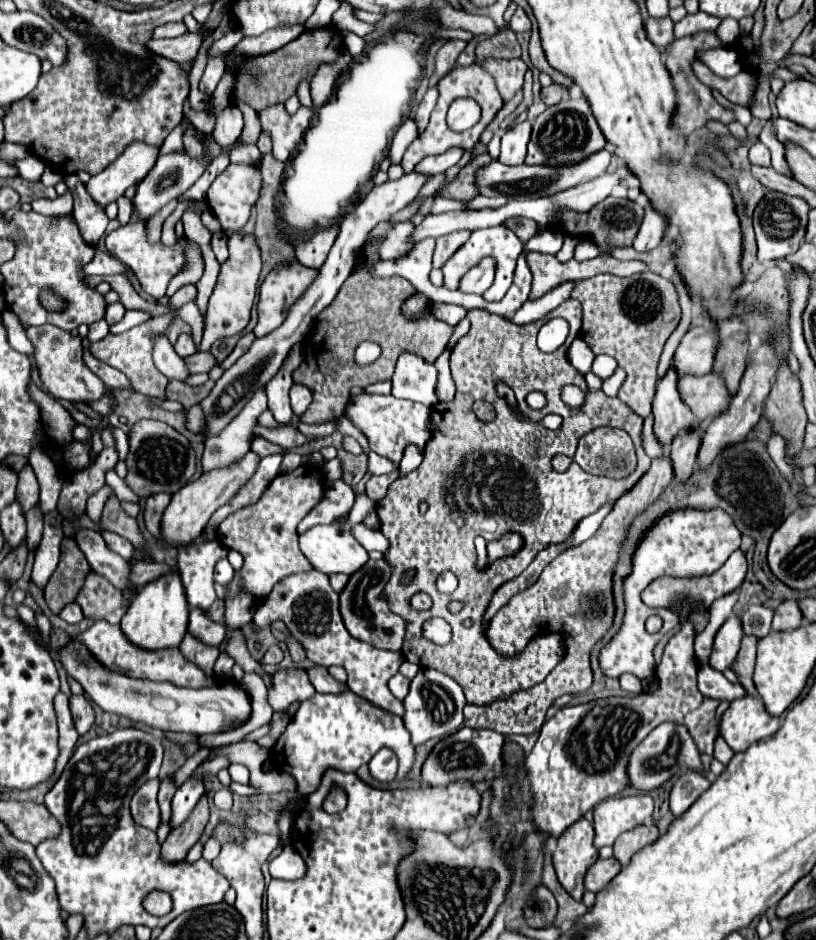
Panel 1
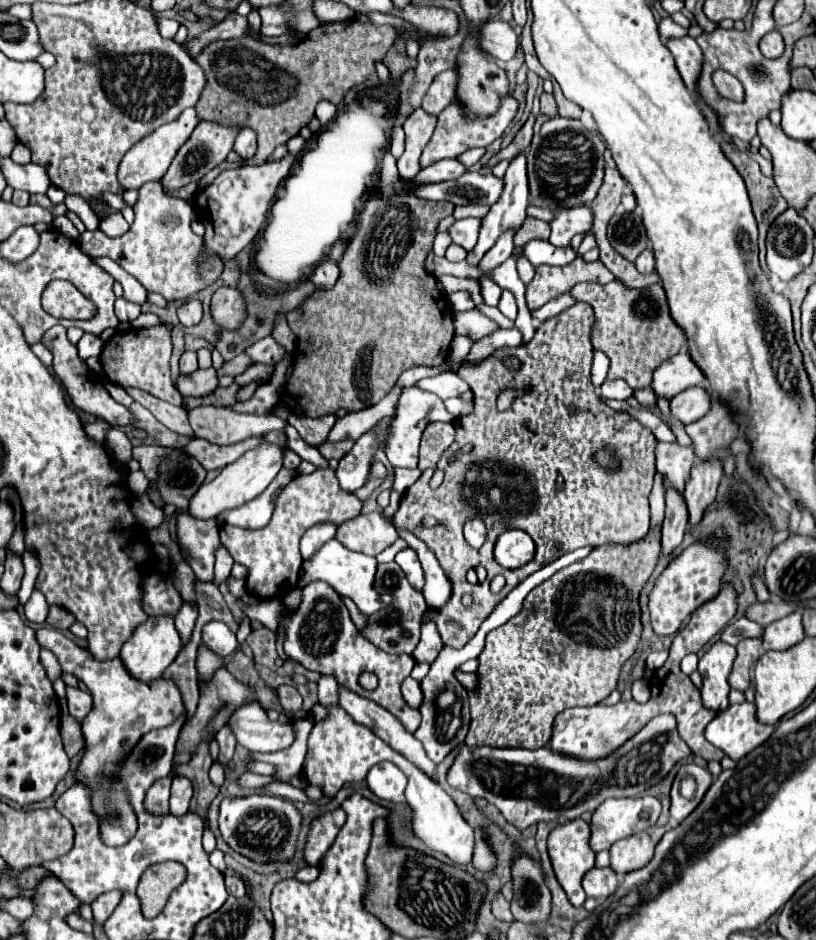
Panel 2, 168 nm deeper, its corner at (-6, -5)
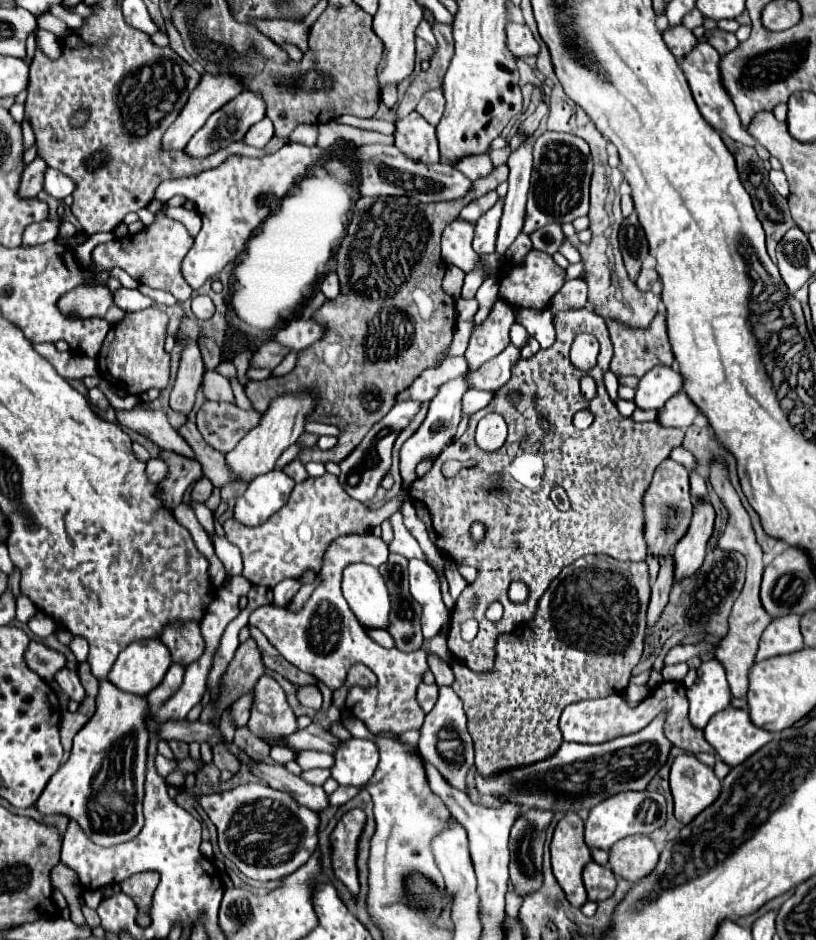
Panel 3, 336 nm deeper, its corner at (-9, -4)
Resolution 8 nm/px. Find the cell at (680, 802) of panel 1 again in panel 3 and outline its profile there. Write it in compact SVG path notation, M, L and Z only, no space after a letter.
M681 754L671 766L671 794L675 800L675 818L681 824L691 822L721 792L713 768L701 764L691 754Z

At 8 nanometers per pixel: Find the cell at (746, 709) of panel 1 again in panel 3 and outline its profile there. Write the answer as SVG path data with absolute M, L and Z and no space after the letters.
M733 706L717 712L703 732L705 740L717 750L717 756L729 766L741 764L773 738L771 732L753 726L747 710Z

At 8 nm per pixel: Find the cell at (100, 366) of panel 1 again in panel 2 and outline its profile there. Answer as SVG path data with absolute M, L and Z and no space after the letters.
M126 389L126 393L142 403L148 411L152 411L152 415L162 423L166 425L168 429L176 431L178 435L186 435L186 437L194 437L194 431L188 423L188 411L184 407L176 407L176 405L170 405L166 401L160 401L156 397L152 397L150 393L144 393L144 391L138 391L138 389Z

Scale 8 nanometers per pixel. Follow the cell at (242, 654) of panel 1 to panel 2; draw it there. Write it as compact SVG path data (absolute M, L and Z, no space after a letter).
M280 685L278 695L280 695L280 703L286 711L298 711L302 707L302 695L298 693L298 689L294 685Z

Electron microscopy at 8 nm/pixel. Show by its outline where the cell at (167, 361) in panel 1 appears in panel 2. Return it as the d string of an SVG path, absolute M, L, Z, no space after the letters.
M198 369L194 375L178 377L178 391L182 397L206 397L218 389L216 369Z

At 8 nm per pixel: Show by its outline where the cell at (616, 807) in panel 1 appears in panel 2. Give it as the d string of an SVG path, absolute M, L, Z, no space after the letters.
M644 795L644 797L612 797L606 799L594 813L590 821L590 847L592 851L604 851L610 849L610 845L618 839L630 837L634 833L646 831L648 827L656 825L658 815L660 815L660 801L656 797Z

